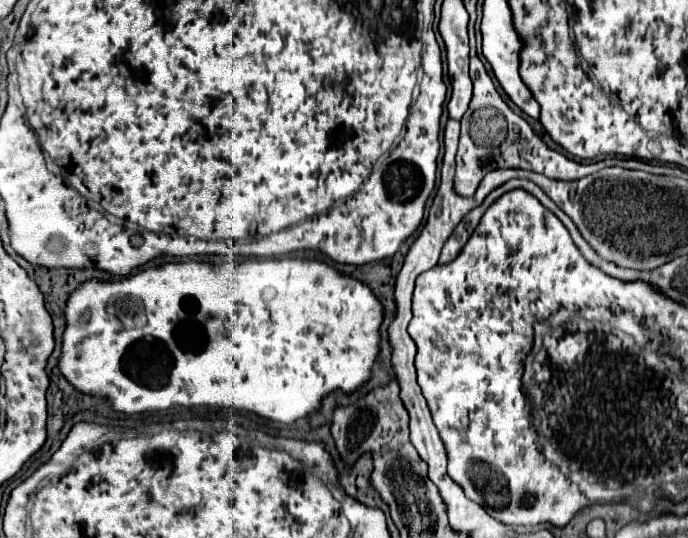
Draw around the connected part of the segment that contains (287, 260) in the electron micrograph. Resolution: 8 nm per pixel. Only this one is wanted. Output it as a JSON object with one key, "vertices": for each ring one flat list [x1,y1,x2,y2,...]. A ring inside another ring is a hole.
{"vertices":[[288,253,288,254,281,254,281,255,279,255,279,256,276,256,276,257,264,257,264,258,256,258,256,257,253,257,253,256,234,256,234,258,236,258,236,259,235,259,235,260,230,260,230,261,229,261,229,260,226,260,226,259,225,259,225,260,224,260,224,261,228,261,228,262,224,262,224,264,218,264,218,266,212,266,212,264,202,264,202,262,178,262,178,264,164,264,164,266,158,266,158,268,148,268,148,270,144,270,144,272,138,272,138,274,136,274,136,276,130,276,130,278,122,278,122,280,116,280,116,282,100,282,100,280,90,280,90,282,84,282,84,284,82,284,82,286,80,286,80,288,78,288,78,290,76,290,76,292,72,292,72,294,70,294,70,298,68,298,68,304,66,304,66,322,68,322,68,324,66,324,66,330,64,330,64,342,62,342,62,356,60,356,60,362,58,362,58,366,60,366,60,372,62,372,62,374,64,374,64,376,66,376,66,380,68,380,68,382,70,382,70,384,72,384,72,386,74,386,74,388,76,388,76,390,80,390,80,392,86,392,86,394,96,394,96,396,104,396,104,398,108,398,108,400,110,400,110,404,112,404,112,408,114,408,114,410,118,410,118,412,126,412,126,414,134,414,134,412,146,412,146,410,168,410,168,408,170,408,170,406,220,406,220,408,234,408,234,410,242,410,242,412,254,412,254,414,258,414,258,416,262,416,262,418,268,418,268,420,276,420,276,422,282,422,282,424,292,424,292,422,294,422,294,420,298,420,298,418,302,418,302,416,308,416,308,414,310,414,310,412,314,412,314,410,318,410,318,408,320,408,320,400,322,400,322,398,324,398,324,396,326,396,326,394,328,394,328,392,332,392,332,390,336,390,336,388,340,388,340,390,344,390,344,392,354,392,354,390,356,390,356,388,360,388,360,386,362,386,362,384,364,384,364,382,366,382,366,380,368,380,368,378,370,378,370,368,372,368,372,364,374,364,374,360,376,360,376,356,378,356,378,352,380,352,380,344,378,344,378,342,380,342,380,334,378,334,378,328,380,328,380,324,382,324,382,304,380,304,380,302,378,302,378,300,376,300,376,296,374,296,374,294,372,294,372,290,370,290,370,288,368,288,368,286,366,286,366,284,362,284,362,282,360,282,360,280,356,280,356,278,350,278,350,276,344,276,344,274,340,274,340,272,338,272,338,270,334,270,334,268,330,268,330,266,328,266,328,264,324,264,324,262,318,262,318,260,300,260,300,258,294,258,294,257,293,257,293,255,292,255,292,253],[94,334,98,334,98,336,100,336,100,342,96,342,96,346,92,346,92,344,90,344,90,346,88,346,88,348,84,348,84,356,80,356,80,354,78,354,78,346,80,346,80,344,82,344,82,342,84,342,84,340,90,340,90,338,92,338,92,336,94,336]]}

